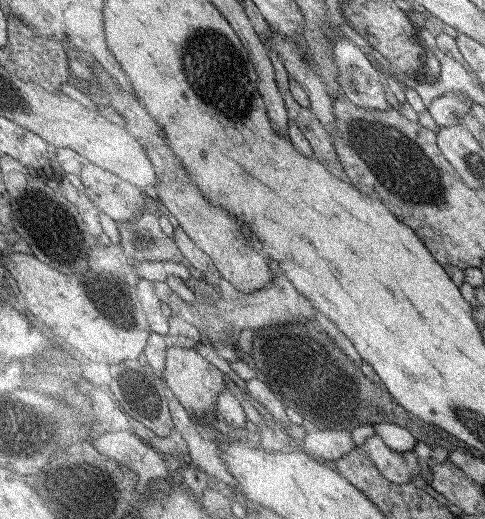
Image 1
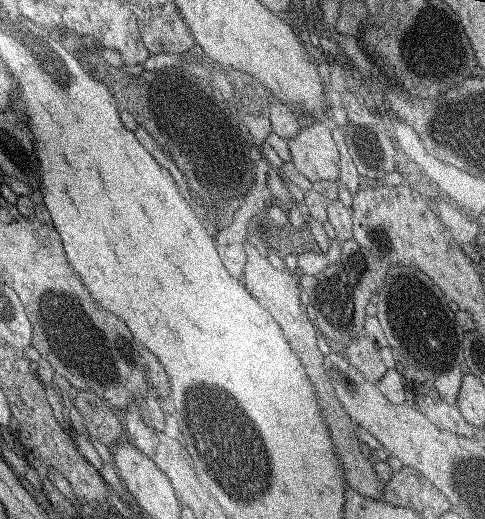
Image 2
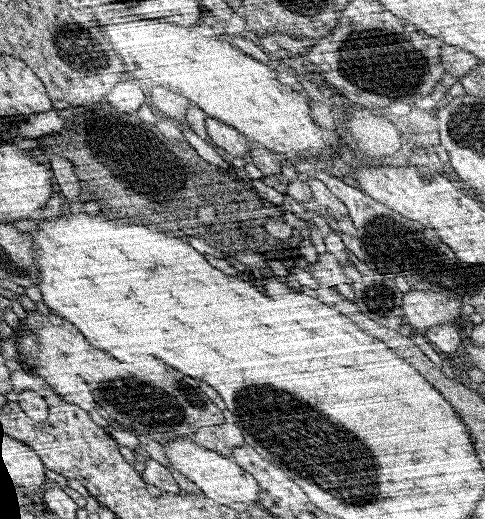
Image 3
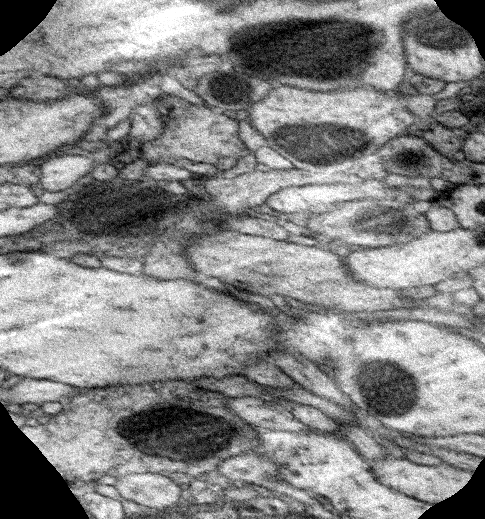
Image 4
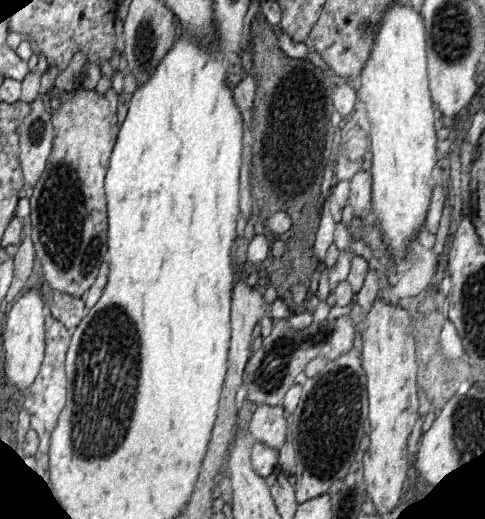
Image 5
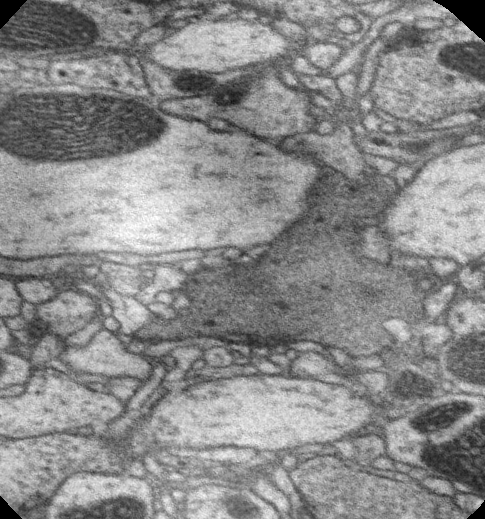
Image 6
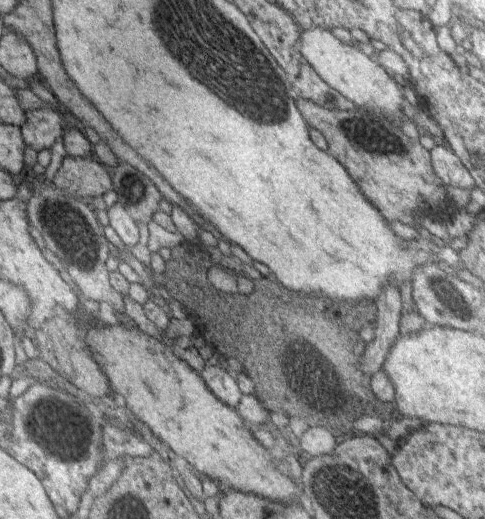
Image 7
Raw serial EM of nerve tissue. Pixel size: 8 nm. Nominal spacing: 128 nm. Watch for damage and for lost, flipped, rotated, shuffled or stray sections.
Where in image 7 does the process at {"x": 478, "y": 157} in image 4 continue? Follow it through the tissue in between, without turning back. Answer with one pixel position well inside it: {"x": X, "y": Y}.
{"x": 5, "y": 144}

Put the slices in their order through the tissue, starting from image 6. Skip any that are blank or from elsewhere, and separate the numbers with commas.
6, 7, 3, 5, 2, 1, 4

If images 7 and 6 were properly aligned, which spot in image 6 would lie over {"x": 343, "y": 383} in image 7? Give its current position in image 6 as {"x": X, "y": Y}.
{"x": 401, "y": 279}

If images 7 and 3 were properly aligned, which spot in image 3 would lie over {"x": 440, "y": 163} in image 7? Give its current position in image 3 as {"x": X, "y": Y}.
{"x": 82, "y": 387}

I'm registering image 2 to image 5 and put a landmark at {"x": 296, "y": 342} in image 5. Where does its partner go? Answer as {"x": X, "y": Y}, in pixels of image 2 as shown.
{"x": 337, "y": 285}

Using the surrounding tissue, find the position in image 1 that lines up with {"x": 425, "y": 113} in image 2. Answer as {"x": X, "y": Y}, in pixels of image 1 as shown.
{"x": 90, "y": 437}

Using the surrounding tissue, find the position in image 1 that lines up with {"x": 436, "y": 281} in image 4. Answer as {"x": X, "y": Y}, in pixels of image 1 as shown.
{"x": 110, "y": 117}

